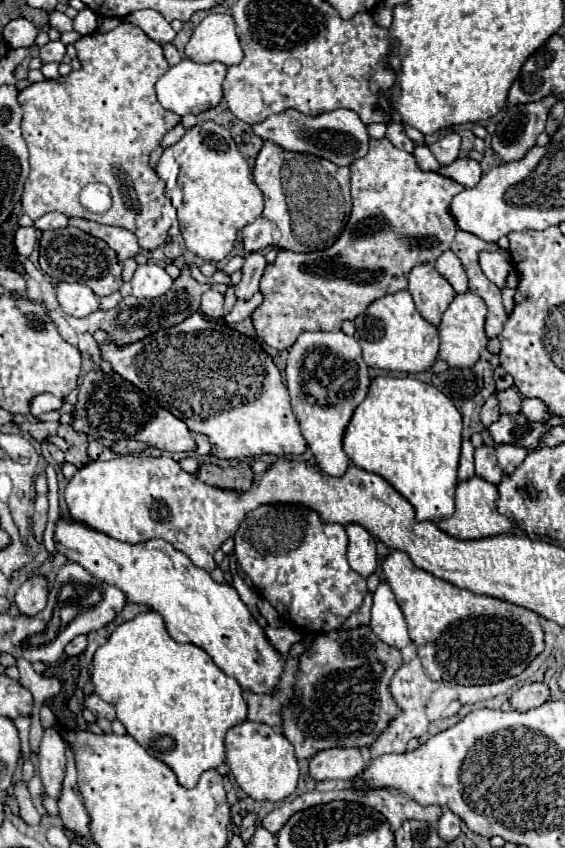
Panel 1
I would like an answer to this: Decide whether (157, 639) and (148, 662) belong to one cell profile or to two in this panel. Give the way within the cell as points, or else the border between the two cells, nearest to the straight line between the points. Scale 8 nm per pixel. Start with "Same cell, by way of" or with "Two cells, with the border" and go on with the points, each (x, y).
Same cell, by way of (161, 651)

